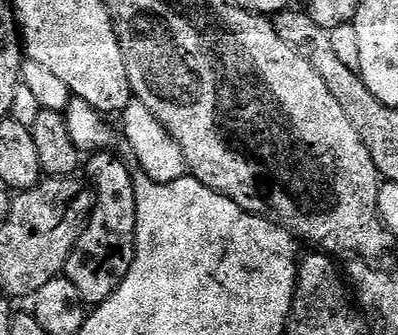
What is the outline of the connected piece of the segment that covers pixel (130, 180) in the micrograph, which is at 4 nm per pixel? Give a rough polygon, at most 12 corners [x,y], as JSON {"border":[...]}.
{"border":[[110,150],[85,165],[96,193],[64,269],[90,306],[134,261],[135,173]]}

